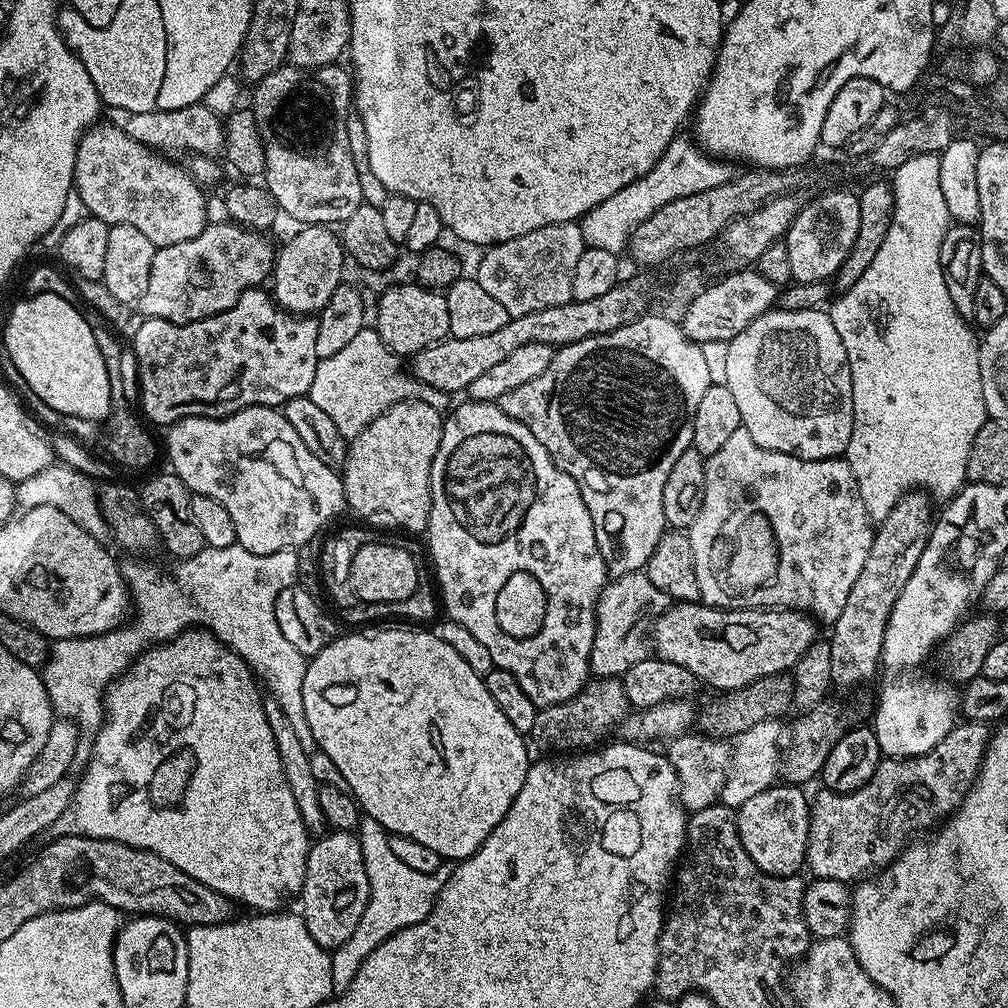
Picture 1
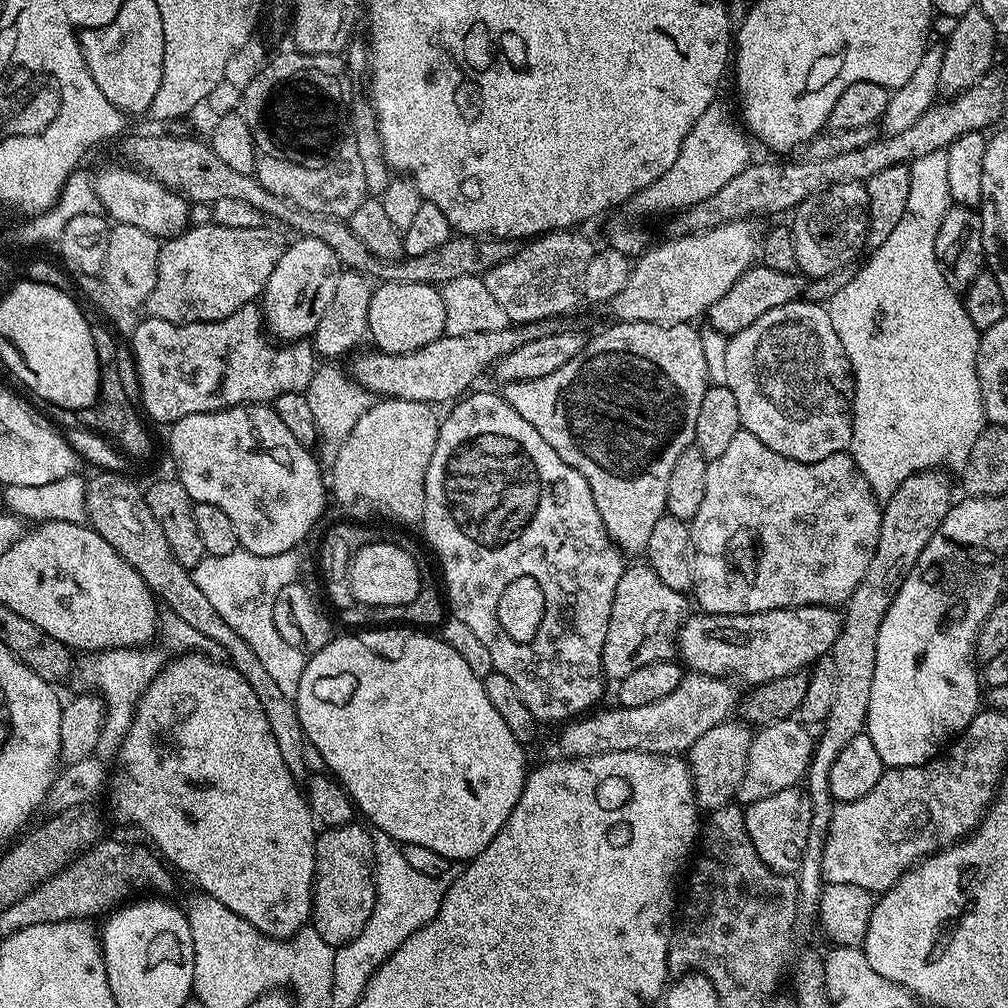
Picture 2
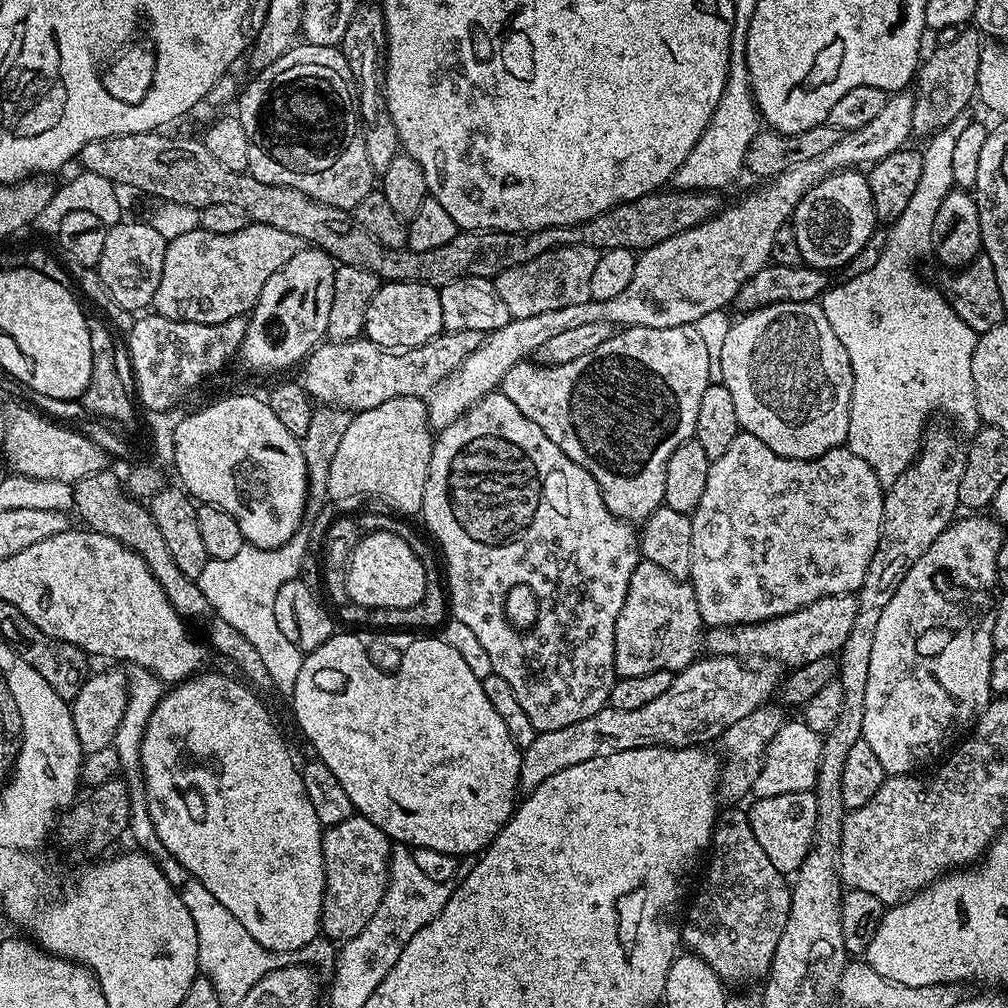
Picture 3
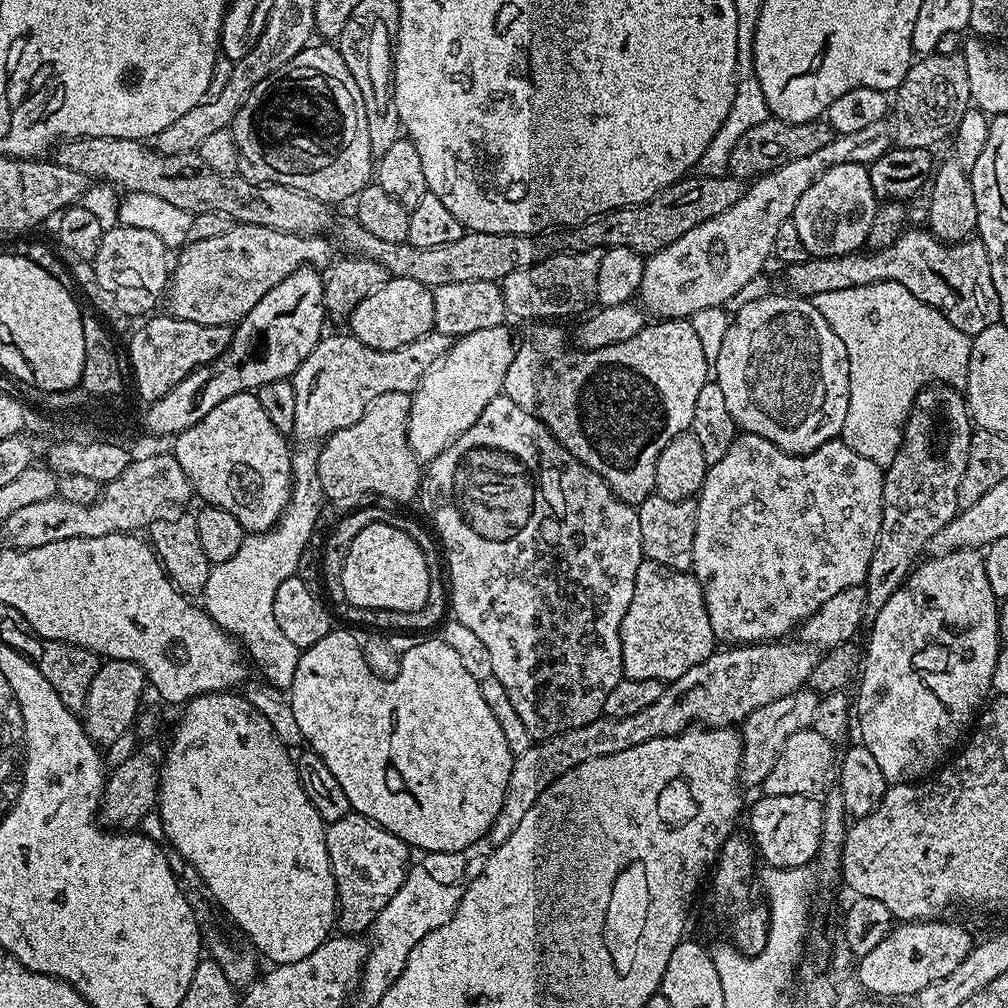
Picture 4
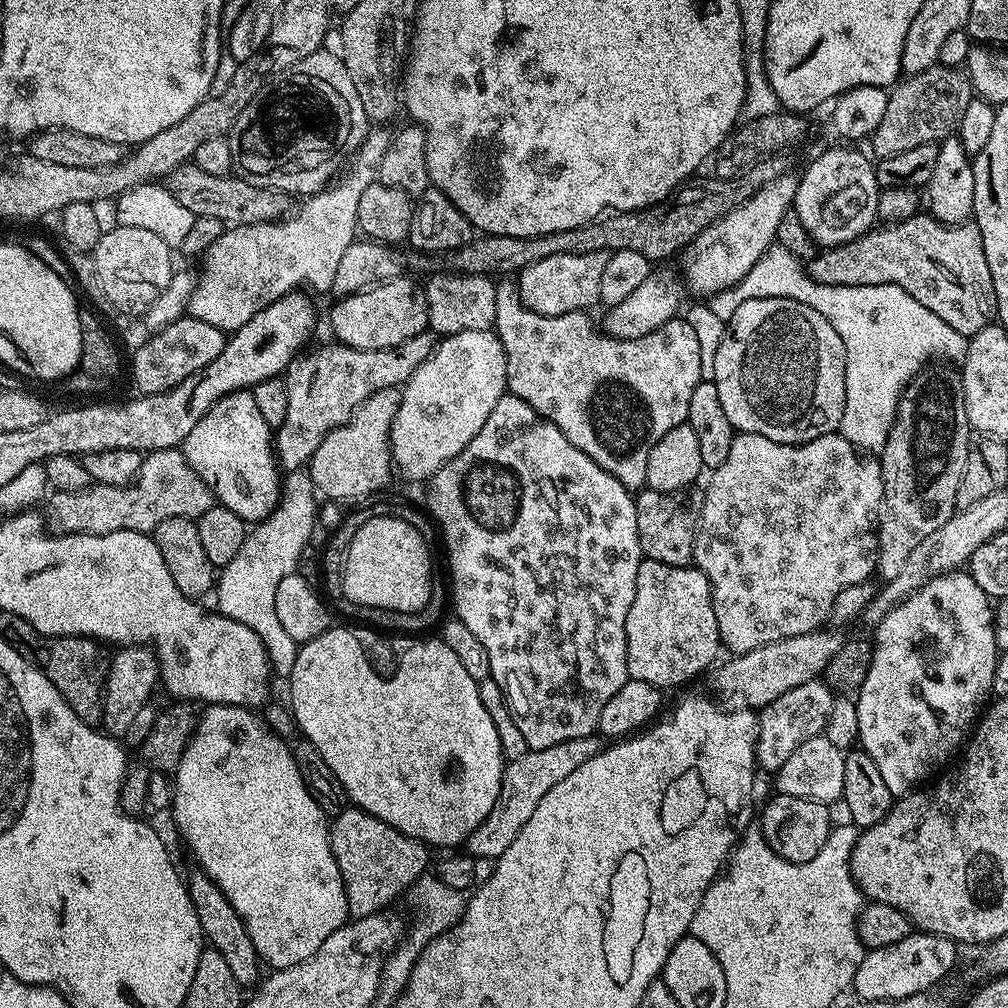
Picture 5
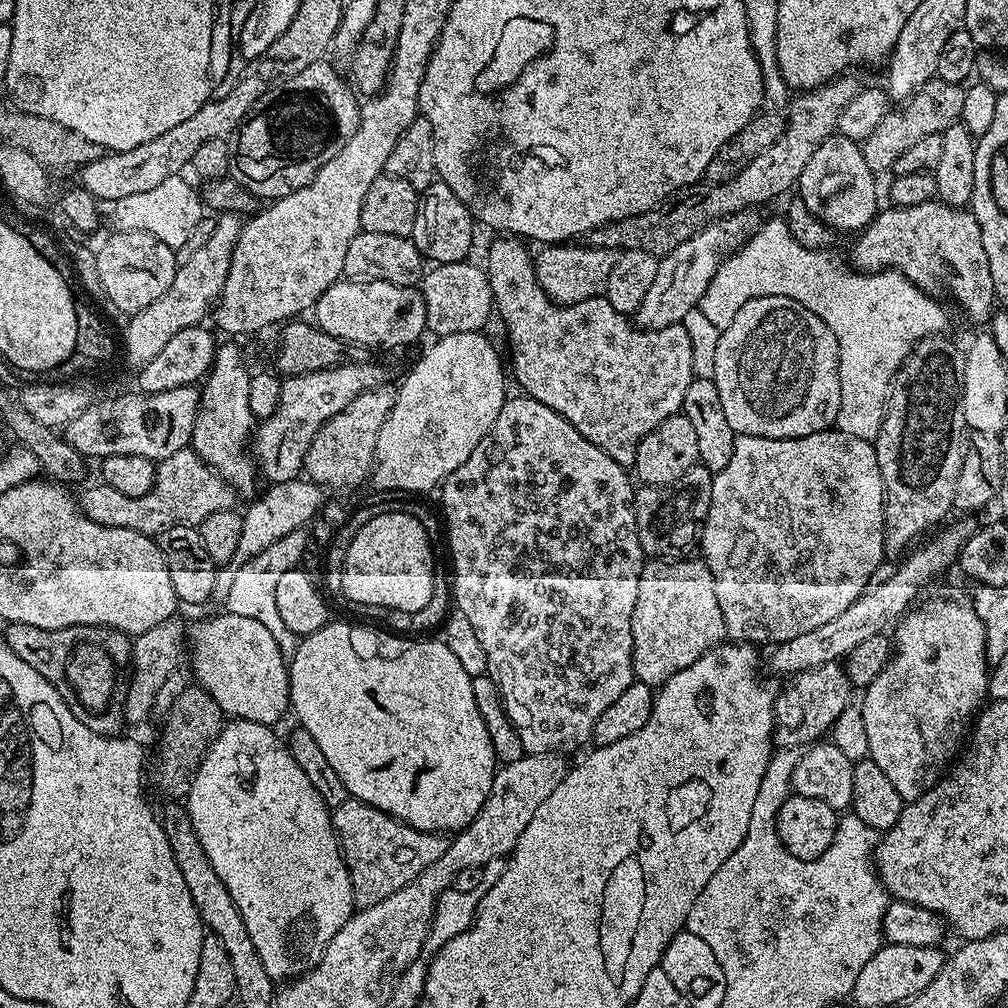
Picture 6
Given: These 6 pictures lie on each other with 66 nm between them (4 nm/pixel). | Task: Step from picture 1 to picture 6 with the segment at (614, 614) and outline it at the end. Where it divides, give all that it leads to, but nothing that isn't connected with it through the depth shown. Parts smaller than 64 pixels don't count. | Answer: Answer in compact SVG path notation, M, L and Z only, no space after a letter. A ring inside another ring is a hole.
M703 559L652 560L645 563L638 578L638 602L634 602L632 619L632 675L641 684L659 686L666 683L678 670L694 666L698 658L725 639L722 606L718 606L718 594L714 594L714 578Z

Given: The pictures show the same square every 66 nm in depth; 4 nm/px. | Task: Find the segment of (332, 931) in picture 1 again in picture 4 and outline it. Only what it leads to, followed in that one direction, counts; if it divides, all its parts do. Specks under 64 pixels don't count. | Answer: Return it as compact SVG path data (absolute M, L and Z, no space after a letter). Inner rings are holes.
M347 812L324 830L326 850L336 879L336 924L344 934L364 934L371 929L382 906L394 898L410 867L410 849L402 838L357 812Z

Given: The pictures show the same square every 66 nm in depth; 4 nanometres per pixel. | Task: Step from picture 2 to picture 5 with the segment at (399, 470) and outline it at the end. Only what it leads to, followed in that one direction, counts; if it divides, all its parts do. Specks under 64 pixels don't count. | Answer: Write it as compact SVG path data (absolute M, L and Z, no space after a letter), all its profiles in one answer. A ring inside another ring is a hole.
M387 388L386 390L378 390L378 394L370 394L370 398L366 398L366 402L362 402L356 407L356 412L346 421L342 426L338 426L333 432L328 432L326 438L322 438L322 442L318 446L318 450L314 450L312 459L306 465L306 471L312 477L317 493L321 497L329 496L332 500L362 500L358 502L367 501L369 498L375 497L375 492L380 492L392 480L392 472L394 476L394 465L392 463L392 423L398 414L398 406L400 405L400 388Z

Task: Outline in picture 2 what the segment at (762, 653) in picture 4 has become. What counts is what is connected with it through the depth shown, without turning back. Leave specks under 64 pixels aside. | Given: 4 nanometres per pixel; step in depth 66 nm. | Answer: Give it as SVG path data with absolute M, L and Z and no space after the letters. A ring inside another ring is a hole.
M689 671L678 682L678 690L666 694L666 698L658 698L658 702L649 702L646 706L630 706L621 708L611 706L605 712L595 711L585 718L575 719L561 727L556 737L548 744L548 760L579 760L582 756L601 756L611 752L657 752L663 756L684 754L690 746L706 734L706 730L714 730L714 726L723 724L737 711L738 692L731 684L731 679L723 676L707 676L706 673Z

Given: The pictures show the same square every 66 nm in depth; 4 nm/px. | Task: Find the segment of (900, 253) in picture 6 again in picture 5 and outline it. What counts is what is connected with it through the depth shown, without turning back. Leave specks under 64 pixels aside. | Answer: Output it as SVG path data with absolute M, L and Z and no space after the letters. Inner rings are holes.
M918 214L914 218L899 220L896 224L873 227L850 242L817 251L816 256L807 261L806 270L815 280L822 282L822 286L898 286L906 290L914 302L922 302L926 310L938 314L946 326L969 338L996 320L994 278L990 278L982 234L975 222L943 224L931 214Z

